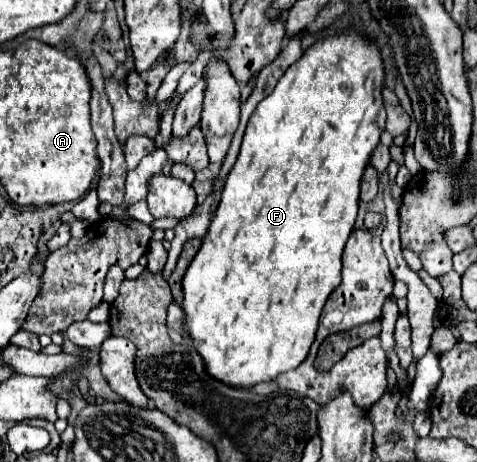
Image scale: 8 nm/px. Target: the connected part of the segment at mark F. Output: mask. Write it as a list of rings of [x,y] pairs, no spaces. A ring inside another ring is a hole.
[[[356,31],[340,33],[336,37],[326,37],[312,45],[294,65],[288,67],[288,71],[280,77],[276,89],[258,103],[256,111],[252,113],[240,155],[236,159],[234,169],[230,171],[220,203],[216,207],[214,219],[202,239],[202,245],[188,265],[184,277],[182,277],[182,311],[184,311],[184,331],[192,339],[196,351],[204,359],[204,367],[208,369],[210,377],[216,377],[224,381],[228,387],[236,389],[250,389],[256,383],[262,381],[274,381],[280,373],[286,373],[290,369],[296,369],[308,355],[308,349],[316,337],[318,319],[322,313],[322,307],[328,299],[328,295],[340,285],[340,269],[342,269],[342,251],[344,245],[352,233],[352,227],[356,223],[356,211],[358,211],[358,195],[360,195],[360,179],[368,165],[368,157],[374,151],[374,147],[380,141],[380,133],[384,131],[386,123],[386,111],[380,97],[380,91],[384,87],[384,67],[380,59],[380,49],[374,41],[362,37]]]

